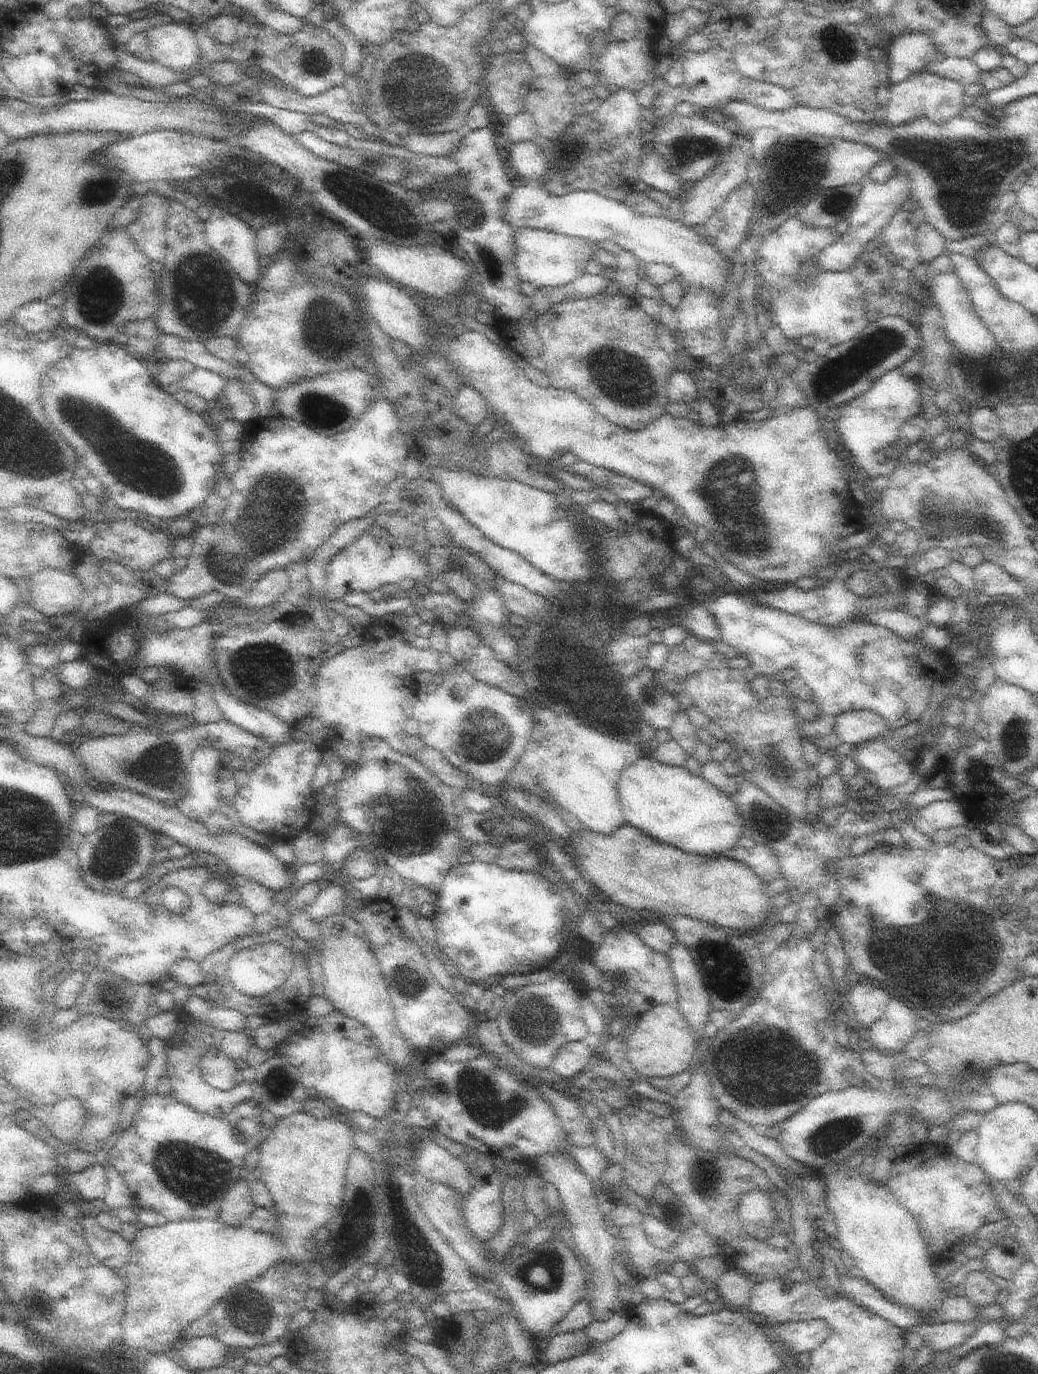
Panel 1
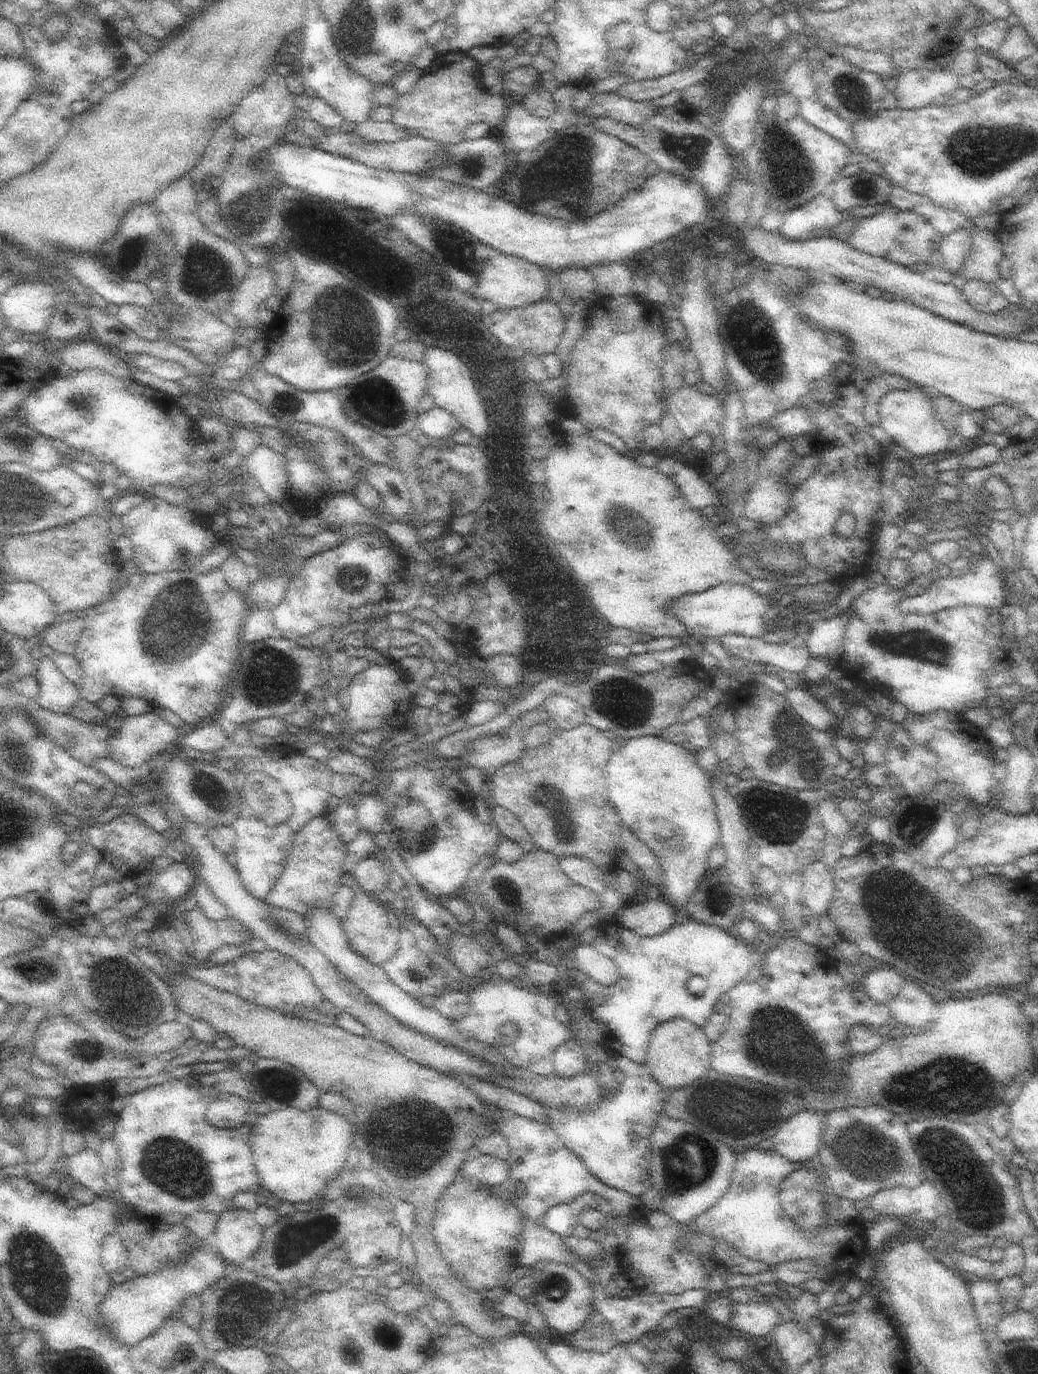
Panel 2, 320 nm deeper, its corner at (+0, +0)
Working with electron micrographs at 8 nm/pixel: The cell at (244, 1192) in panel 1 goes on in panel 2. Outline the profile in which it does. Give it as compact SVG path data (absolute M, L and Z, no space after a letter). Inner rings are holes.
M231 1206L219 1215L214 1249L231 1266L248 1265L260 1248L263 1232L253 1212Z

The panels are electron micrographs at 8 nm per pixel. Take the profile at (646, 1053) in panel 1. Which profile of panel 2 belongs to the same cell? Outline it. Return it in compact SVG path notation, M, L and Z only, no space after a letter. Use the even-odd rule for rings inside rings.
M677 1018L655 1028L649 1042L646 1065L649 1066L652 1076L664 1088L672 1090L686 1088L699 1078L705 1077L713 1069L711 1067L712 1049L713 1042L710 1042L703 1028L687 1019Z

